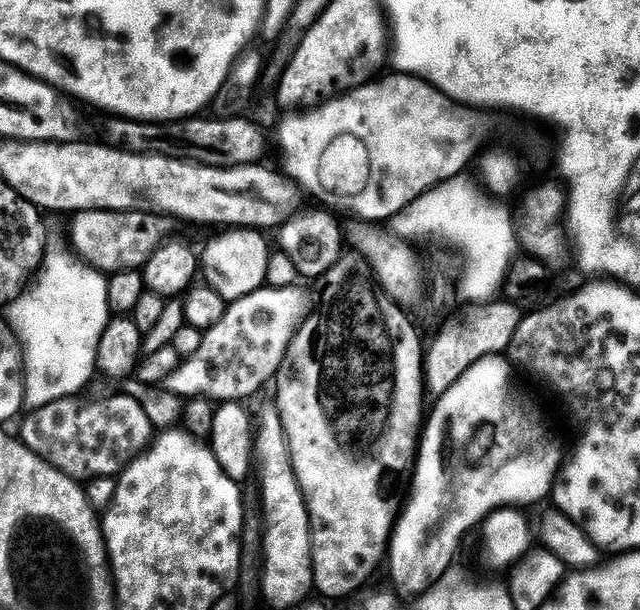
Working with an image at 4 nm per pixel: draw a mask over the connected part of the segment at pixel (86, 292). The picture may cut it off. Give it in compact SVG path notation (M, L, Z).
M71 254L70 257L61 257L61 259L59 259L59 257L57 257L57 259L51 257L51 259L49 259L49 265L53 267L53 274L47 275L48 281L46 281L46 284L48 287L42 290L38 305L34 307L32 311L24 307L19 309L20 327L18 325L17 333L22 341L24 350L24 406L28 410L40 409L42 406L47 406L50 401L59 401L62 397L78 396L81 393L80 390L90 381L91 376L96 376L95 356L97 355L97 347L100 345L100 337L104 333L105 327L111 320L111 310L108 303L108 278L100 270L92 268L74 254Z

